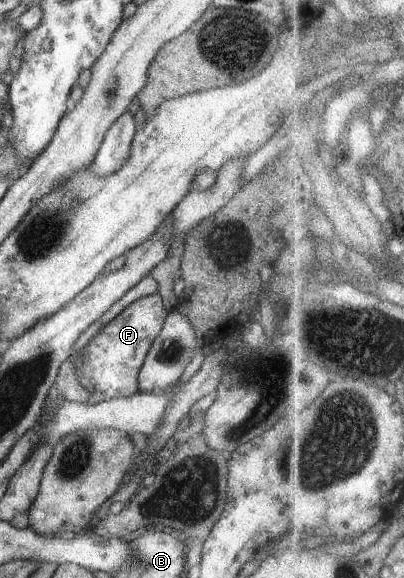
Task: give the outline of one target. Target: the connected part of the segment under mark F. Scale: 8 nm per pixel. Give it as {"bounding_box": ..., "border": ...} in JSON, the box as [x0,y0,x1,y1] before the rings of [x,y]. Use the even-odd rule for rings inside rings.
{"bounding_box":[76,293,167,401],"border":[[[159,293],[134,300],[109,321],[82,350],[76,365],[76,378],[90,393],[101,392],[105,401],[129,398],[139,393],[138,376],[149,348],[164,325],[167,311]]]}

